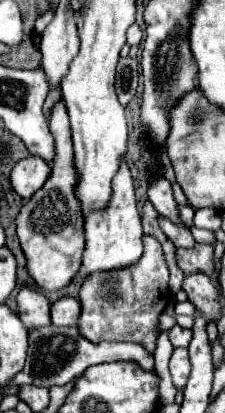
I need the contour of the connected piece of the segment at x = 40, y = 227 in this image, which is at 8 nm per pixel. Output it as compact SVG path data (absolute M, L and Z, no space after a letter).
M58 102L52 108L52 116L48 124L56 140L56 158L52 164L52 174L48 178L48 184L44 184L36 192L36 196L24 202L16 218L16 234L22 252L26 256L26 268L32 282L46 292L56 292L62 290L66 284L70 284L70 280L80 268L80 260L84 252L84 220L80 214L80 204L74 198L74 186L76 186L76 174L72 172L74 152L70 140L68 114L62 102Z

